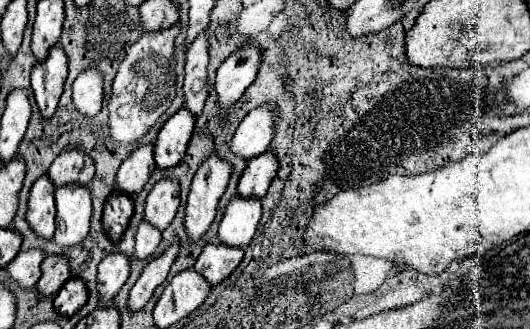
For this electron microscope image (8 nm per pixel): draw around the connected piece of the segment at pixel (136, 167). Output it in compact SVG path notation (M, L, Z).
M151 141L149 145L141 145L127 157L127 161L121 165L121 169L117 173L117 181L115 181L117 191L135 195L143 189L143 185L149 181L149 177L155 169L153 145L155 145L155 141Z

